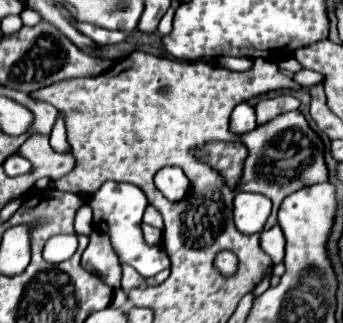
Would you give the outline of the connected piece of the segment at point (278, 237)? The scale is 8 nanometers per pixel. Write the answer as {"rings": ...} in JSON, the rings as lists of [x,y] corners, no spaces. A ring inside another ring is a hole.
{"rings":[[[278,226],[262,232],[260,246],[272,258],[274,264],[282,262],[282,258],[284,258],[284,244],[286,244],[286,240],[284,240],[284,234],[282,234],[282,230]]]}

